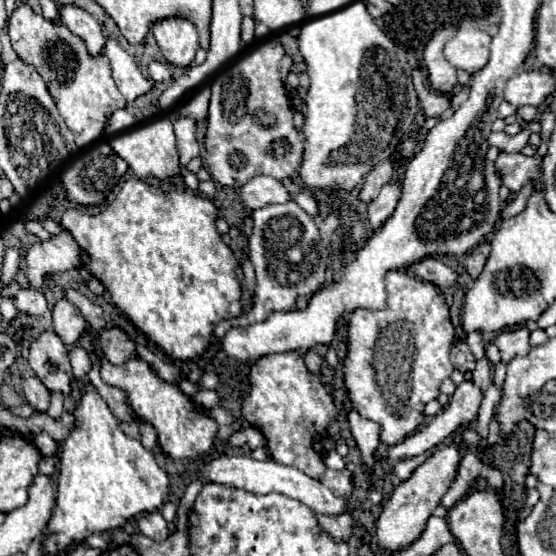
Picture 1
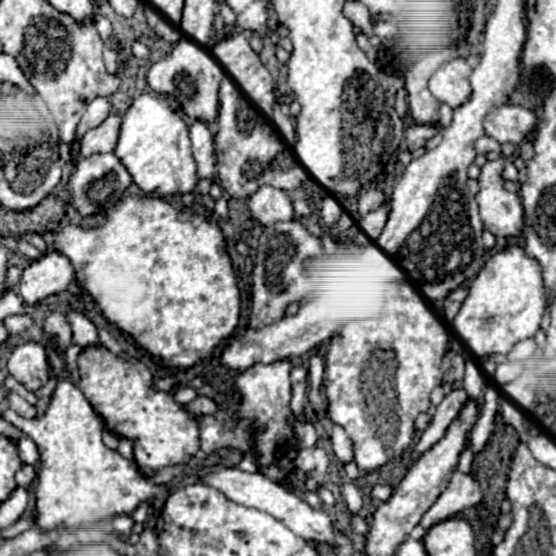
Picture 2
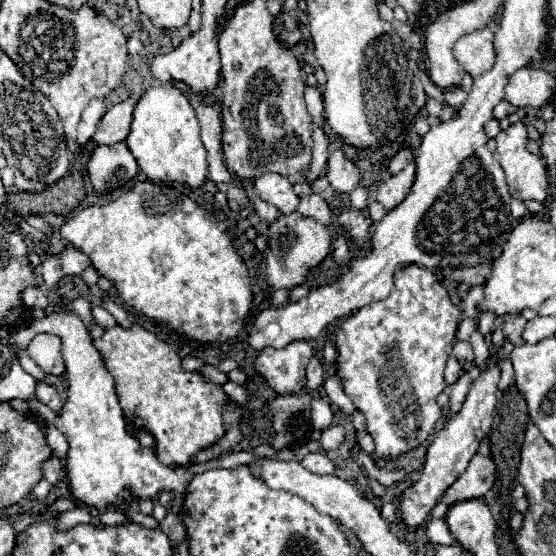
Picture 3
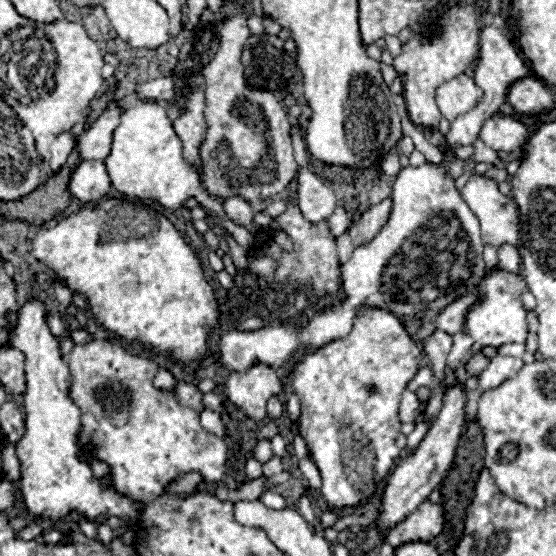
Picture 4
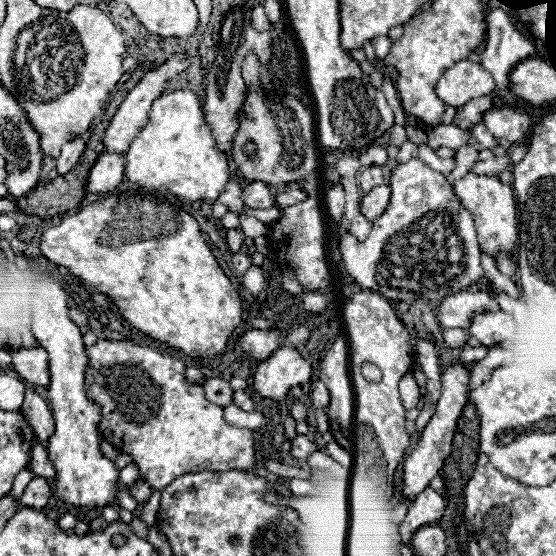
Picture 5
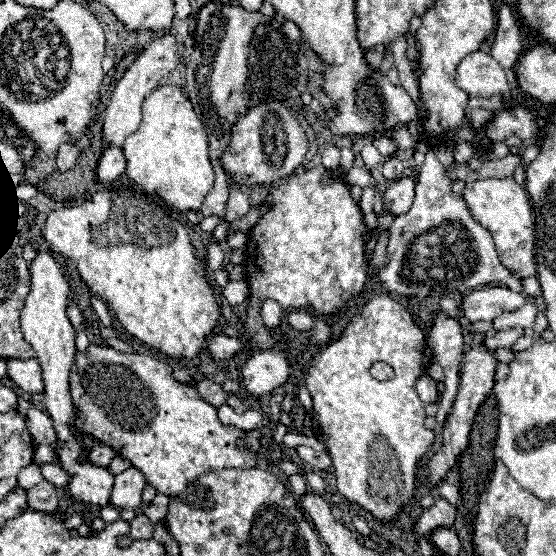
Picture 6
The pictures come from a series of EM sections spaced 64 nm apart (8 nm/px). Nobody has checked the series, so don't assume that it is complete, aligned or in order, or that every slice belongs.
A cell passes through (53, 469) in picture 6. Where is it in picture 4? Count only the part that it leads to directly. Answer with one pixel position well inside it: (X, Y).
(11, 465)

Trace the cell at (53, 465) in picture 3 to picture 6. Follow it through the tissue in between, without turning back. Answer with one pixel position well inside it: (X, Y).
(43, 497)

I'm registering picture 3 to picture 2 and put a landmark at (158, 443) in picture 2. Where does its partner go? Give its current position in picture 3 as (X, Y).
(180, 428)

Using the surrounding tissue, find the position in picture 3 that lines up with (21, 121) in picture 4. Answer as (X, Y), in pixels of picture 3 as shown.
(45, 105)

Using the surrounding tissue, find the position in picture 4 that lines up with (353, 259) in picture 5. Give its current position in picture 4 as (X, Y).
(358, 275)

